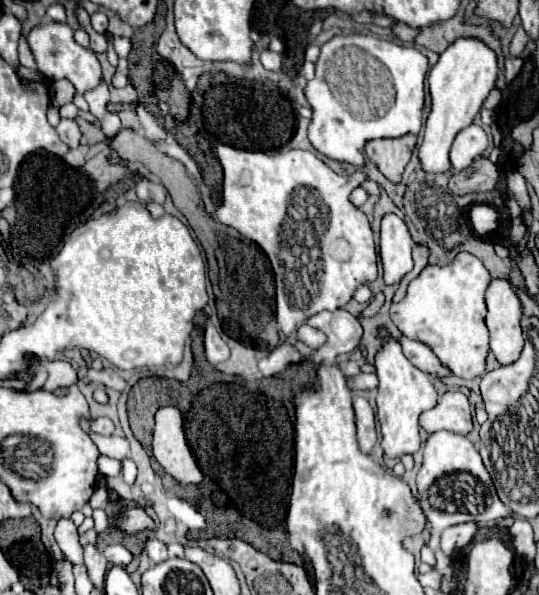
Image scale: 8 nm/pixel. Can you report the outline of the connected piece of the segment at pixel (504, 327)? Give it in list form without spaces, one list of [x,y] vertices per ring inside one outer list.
[[[491,280],[491,286],[487,288],[487,310],[491,352],[501,366],[513,364],[523,350],[523,334],[519,326],[523,312],[509,280]]]

